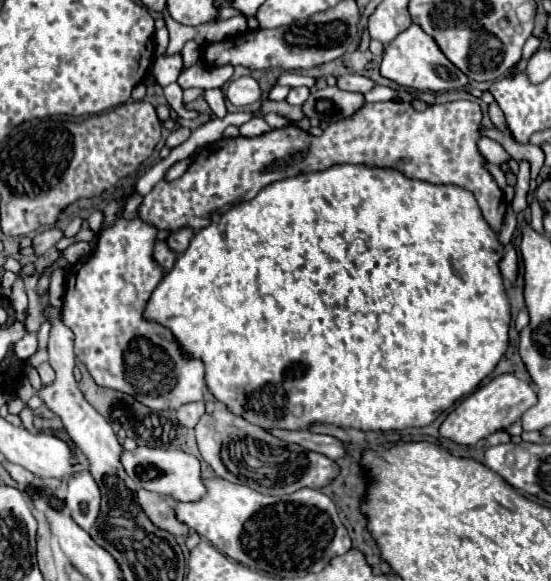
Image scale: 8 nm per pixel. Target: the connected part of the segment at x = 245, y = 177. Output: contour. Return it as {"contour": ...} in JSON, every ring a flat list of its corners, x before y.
{"contour":[[458,100,448,104,432,104,424,112,418,112,408,102,376,102,376,104,364,104,354,116,346,120,338,120,330,124,322,136,312,136,306,130,298,126,286,126,280,130,270,130,260,136,236,136,236,138,220,138,208,146,204,146,196,156,192,166,180,176,178,180,160,180,150,194,144,196,138,214,140,218,158,228,168,232,178,232,180,228,192,228,194,232,208,226,216,216,228,212,232,206,252,200,262,188,268,184,274,184,278,180,294,178,308,172,318,172,332,168,336,164,364,164,364,166,378,166,378,168,392,168,400,170,408,178,424,180,430,184,454,184,464,190,470,190,480,210,490,224,494,232,502,228,502,220,506,214,506,202,504,194,494,182,492,174,486,170,486,158,478,150,478,140,482,138,482,110,472,100]]}

